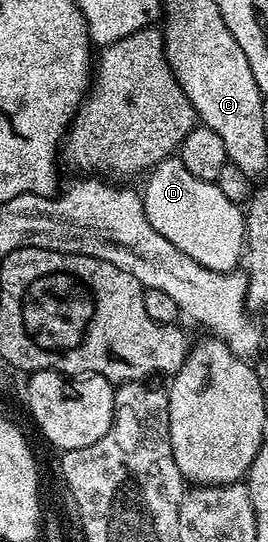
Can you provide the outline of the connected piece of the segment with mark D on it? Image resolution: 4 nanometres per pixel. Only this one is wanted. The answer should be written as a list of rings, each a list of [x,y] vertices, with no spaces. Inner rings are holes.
[[[178,155],[165,157],[151,169],[147,179],[142,194],[145,217],[153,229],[209,270],[233,272],[245,252],[246,221],[241,206],[226,198],[217,182],[196,179]]]

